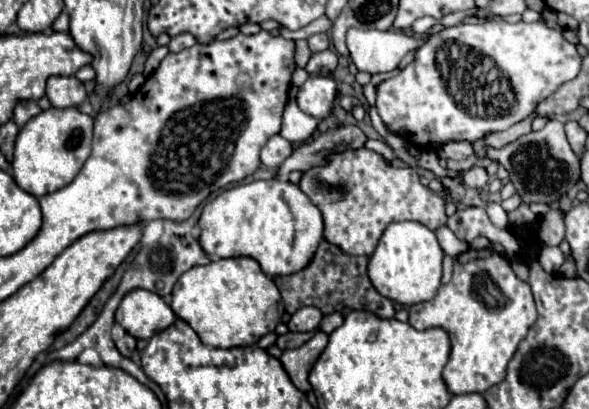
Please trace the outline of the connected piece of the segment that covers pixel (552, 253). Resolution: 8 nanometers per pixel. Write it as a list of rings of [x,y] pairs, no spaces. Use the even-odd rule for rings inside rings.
[[[544,247],[542,251],[540,251],[540,257],[538,257],[538,261],[540,261],[540,265],[544,267],[544,271],[548,271],[548,273],[556,273],[558,269],[560,269],[560,265],[564,263],[564,253],[560,251],[560,247]]]

